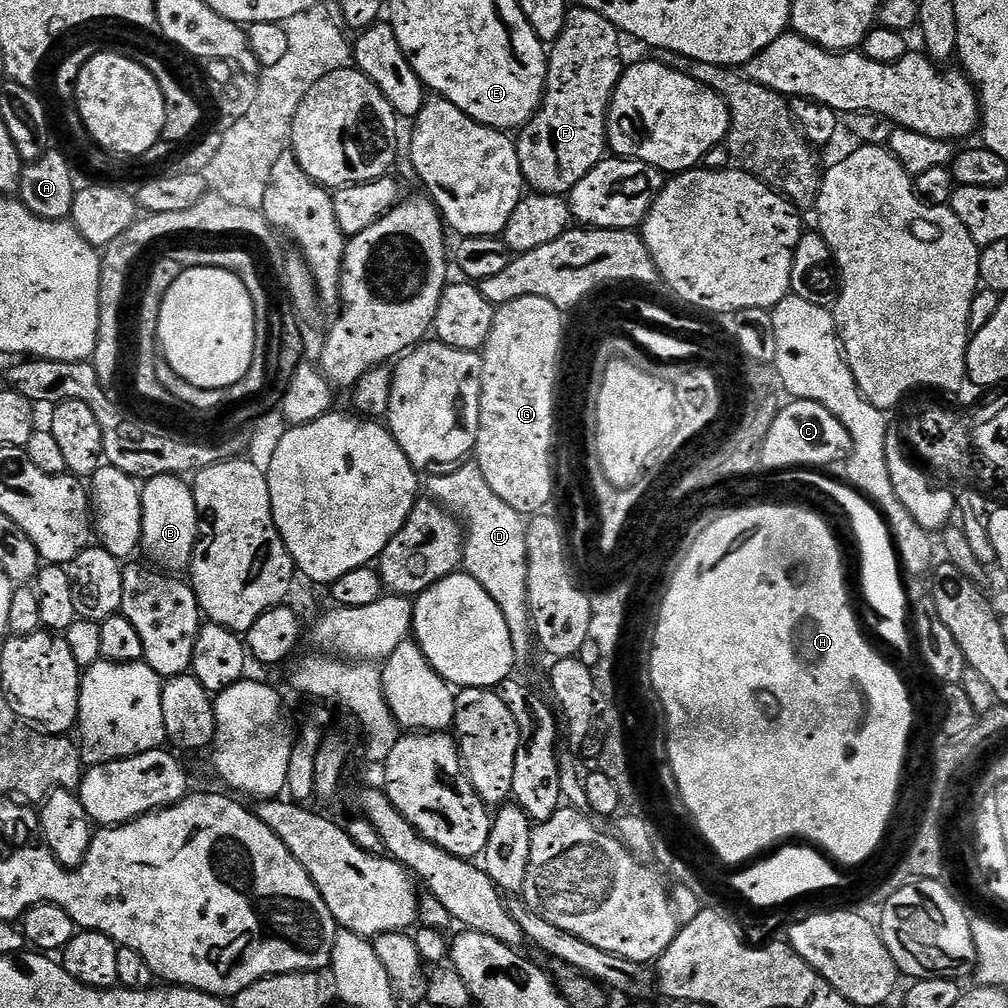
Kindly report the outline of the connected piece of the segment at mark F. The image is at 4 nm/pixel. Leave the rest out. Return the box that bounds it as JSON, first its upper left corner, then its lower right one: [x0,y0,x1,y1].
[516,7,626,197]

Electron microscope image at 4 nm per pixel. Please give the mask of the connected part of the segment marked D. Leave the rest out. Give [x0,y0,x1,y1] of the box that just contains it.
[426,462,534,668]

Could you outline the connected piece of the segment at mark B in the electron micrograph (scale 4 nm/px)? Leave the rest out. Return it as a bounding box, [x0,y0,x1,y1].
[141,475,200,574]

